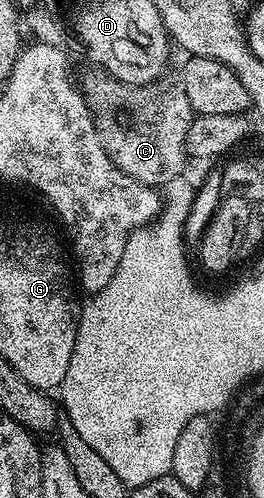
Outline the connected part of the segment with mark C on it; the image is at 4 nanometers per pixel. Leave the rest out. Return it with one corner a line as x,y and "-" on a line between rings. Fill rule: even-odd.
94,73
91,79
86,79
80,83
92,112
94,128
98,130
98,140
102,147
110,155
110,160
123,171
129,179
136,183
141,183
143,187
153,187
155,189
165,188
167,183
171,183
183,174
182,171
188,162
186,154
186,134
190,128
190,123
194,120
196,112
188,101
188,97
182,88
181,78
163,77
157,83
149,87
129,88
116,80
110,78
105,73
-
121,111
127,111
134,119
118,119

